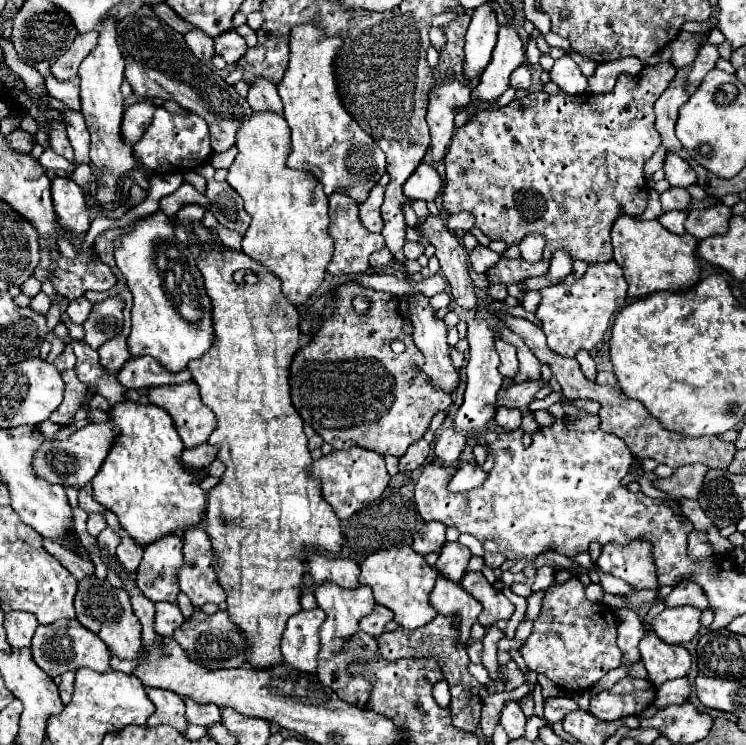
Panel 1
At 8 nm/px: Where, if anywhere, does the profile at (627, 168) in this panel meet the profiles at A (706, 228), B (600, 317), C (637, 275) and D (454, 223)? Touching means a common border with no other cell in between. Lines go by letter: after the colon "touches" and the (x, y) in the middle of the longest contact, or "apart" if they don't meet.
A: apart
B: touches (600, 262)
C: touches (611, 228)
D: touches (469, 213)

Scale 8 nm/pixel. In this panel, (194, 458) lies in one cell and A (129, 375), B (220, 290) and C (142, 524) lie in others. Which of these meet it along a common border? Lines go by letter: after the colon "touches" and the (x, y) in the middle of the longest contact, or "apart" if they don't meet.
A: apart
B: touches (216, 446)
C: touches (186, 465)

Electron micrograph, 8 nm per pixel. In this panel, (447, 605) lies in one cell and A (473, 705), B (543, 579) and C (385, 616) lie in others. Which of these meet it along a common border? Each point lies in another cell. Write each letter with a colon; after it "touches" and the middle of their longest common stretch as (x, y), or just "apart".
A: touches (454, 628)
B: apart
C: apart

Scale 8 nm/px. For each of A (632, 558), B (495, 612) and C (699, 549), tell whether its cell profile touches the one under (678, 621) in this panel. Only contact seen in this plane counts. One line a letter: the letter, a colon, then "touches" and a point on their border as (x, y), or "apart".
A: apart
B: apart
C: apart

